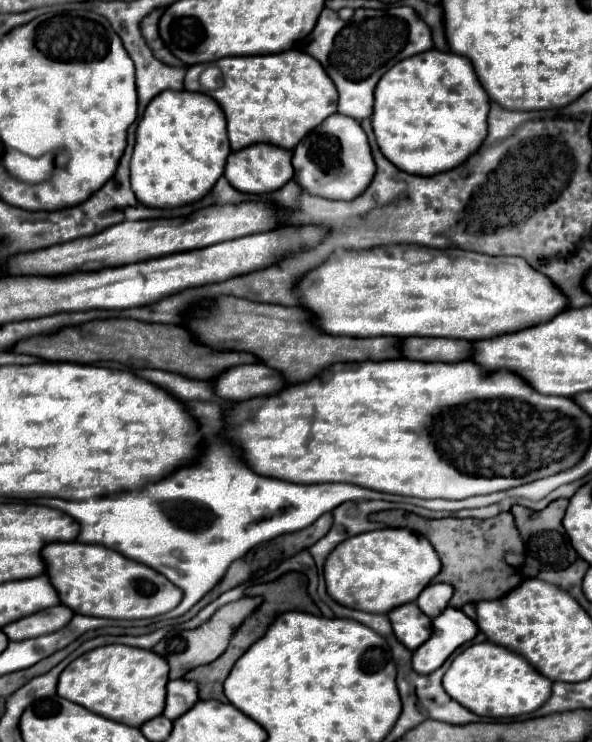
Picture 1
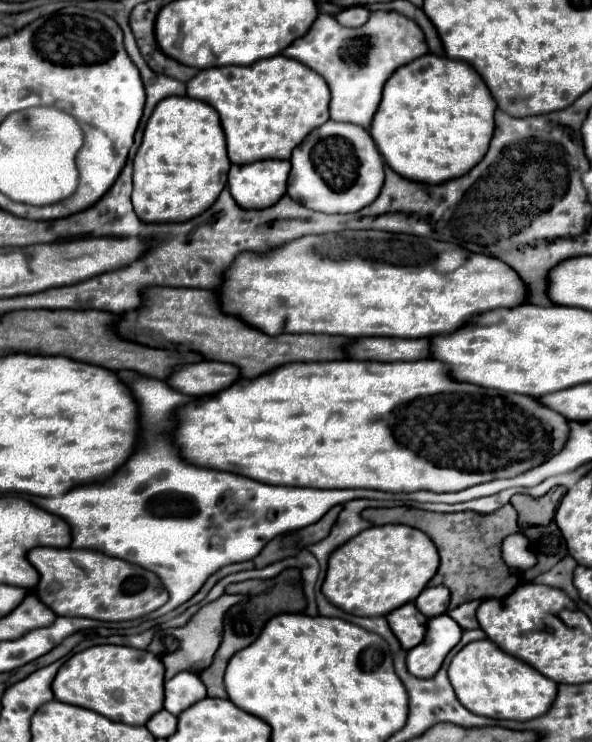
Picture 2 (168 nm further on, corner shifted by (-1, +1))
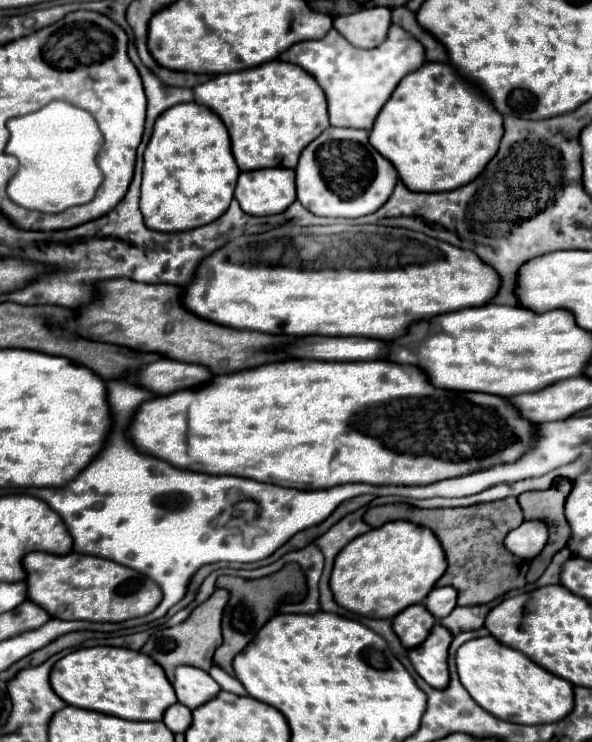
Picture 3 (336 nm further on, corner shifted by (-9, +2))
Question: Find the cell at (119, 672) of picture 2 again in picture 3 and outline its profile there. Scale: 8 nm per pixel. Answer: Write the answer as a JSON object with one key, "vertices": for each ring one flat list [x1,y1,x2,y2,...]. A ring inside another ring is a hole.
{"vertices":[[96,646,74,650,52,666,50,686,70,706,112,714,124,720,162,720,166,708,176,702,174,688,160,664,128,648]]}

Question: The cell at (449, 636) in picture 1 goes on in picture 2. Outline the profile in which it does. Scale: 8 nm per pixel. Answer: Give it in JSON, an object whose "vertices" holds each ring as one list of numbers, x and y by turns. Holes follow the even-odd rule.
{"vertices":[[448,613,432,617,428,621,428,631,424,641,408,651,406,659,408,671,414,677,422,679,434,677,434,673,440,669,450,649,458,645,462,633,464,631,458,627,458,623,452,617,448,617]]}

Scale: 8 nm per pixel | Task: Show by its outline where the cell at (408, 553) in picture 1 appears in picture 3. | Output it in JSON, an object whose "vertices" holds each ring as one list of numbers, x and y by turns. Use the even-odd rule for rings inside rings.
{"vertices":[[388,522,354,538,334,562,330,590,334,600,360,616,394,618,410,604,420,604,446,572,446,556,430,528,414,522]]}

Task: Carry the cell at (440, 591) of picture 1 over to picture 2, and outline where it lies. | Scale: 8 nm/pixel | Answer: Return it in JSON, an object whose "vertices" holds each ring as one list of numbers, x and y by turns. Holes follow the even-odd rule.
{"vertices":[[444,585,426,587,414,603,418,605,422,613,426,613,426,617,436,617,436,615,446,613,448,603,450,603,450,591]]}

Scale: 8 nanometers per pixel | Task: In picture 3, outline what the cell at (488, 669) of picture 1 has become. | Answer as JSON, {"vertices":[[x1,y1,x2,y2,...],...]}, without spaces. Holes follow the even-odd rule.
{"vertices":[[484,636,484,638,474,638,464,642,458,652,456,652,456,664,458,664,458,676,468,694,492,716,500,720,508,720,514,724,548,724,548,722,558,722,568,716,568,712,574,708,574,692,572,684,566,682,560,676,550,674,542,666,534,664,528,656,524,656,518,650,512,650,504,644,500,644,494,636]]}

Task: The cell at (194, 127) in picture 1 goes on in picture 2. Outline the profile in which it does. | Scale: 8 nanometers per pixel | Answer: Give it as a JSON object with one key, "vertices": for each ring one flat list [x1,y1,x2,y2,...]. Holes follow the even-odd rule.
{"vertices":[[166,97,152,111,144,139,134,157,134,191,132,205,138,217,146,223,160,221,186,221,206,211,226,185,230,159,226,157,226,137,222,133,220,117,212,105,192,97]]}

